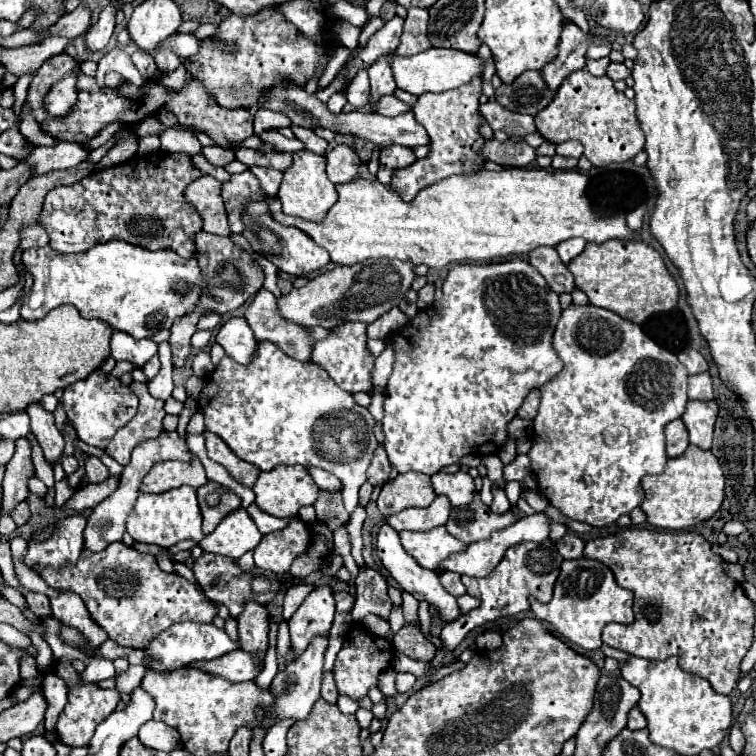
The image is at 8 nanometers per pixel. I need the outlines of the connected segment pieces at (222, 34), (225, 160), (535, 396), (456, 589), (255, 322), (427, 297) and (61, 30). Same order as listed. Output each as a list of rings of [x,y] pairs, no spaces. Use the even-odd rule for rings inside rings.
[[[268,5],[268,7],[262,7],[258,13],[254,13],[254,15],[248,15],[248,17],[240,17],[240,15],[228,15],[220,25],[218,25],[218,31],[216,31],[216,35],[212,35],[212,37],[208,37],[202,45],[200,45],[200,51],[196,53],[196,55],[192,55],[192,57],[188,57],[188,59],[182,59],[182,63],[184,63],[184,67],[186,67],[186,71],[190,73],[190,75],[194,75],[196,79],[200,79],[202,83],[204,83],[204,87],[206,87],[206,91],[208,91],[208,95],[210,97],[214,97],[214,101],[220,105],[220,107],[226,107],[226,109],[240,109],[240,107],[244,107],[244,109],[252,109],[252,107],[260,107],[260,99],[266,95],[266,91],[270,91],[274,85],[282,85],[282,83],[288,83],[288,81],[292,81],[294,85],[300,85],[300,87],[304,87],[312,77],[316,77],[318,75],[318,67],[322,69],[322,73],[324,73],[324,69],[326,69],[326,65],[328,65],[328,61],[330,61],[330,57],[334,55],[334,51],[336,51],[336,47],[340,47],[342,43],[340,43],[340,39],[336,37],[336,33],[334,33],[334,29],[332,29],[332,25],[334,25],[334,19],[330,17],[330,15],[326,15],[326,21],[322,21],[322,25],[320,25],[320,39],[322,39],[322,45],[324,45],[324,51],[320,51],[318,49],[318,43],[314,41],[314,39],[310,39],[310,37],[306,37],[304,33],[300,33],[280,11],[278,11],[278,5]],[[214,41],[222,41],[222,43],[226,43],[226,45],[232,45],[234,47],[234,51],[230,51],[230,53],[222,53],[216,45],[214,45]]]
[[[204,147],[202,155],[212,165],[218,165],[218,167],[224,167],[224,165],[228,165],[234,159],[234,151],[232,149],[222,149],[222,147]]]
[[[532,391],[528,395],[528,399],[524,399],[520,411],[518,411],[518,417],[524,417],[524,419],[534,419],[536,413],[538,413],[538,405],[540,405],[540,391]]]
[[[442,573],[440,575],[440,579],[442,579],[442,585],[446,587],[446,591],[448,593],[452,593],[454,597],[460,597],[460,595],[466,595],[466,587],[462,585],[462,581],[460,581],[460,575],[454,575],[454,573]]]
[[[260,289],[250,307],[246,309],[246,321],[254,335],[262,341],[270,341],[280,347],[288,357],[298,361],[310,361],[314,339],[308,327],[286,321],[276,305],[276,297],[268,289]],[[294,343],[294,345],[288,345]]]
[[[427,283],[419,292],[417,306],[419,310],[424,310],[429,307],[429,304],[434,302],[435,285]]]
[[[76,7],[72,13],[66,13],[48,35],[62,35],[62,37],[80,37],[82,33],[86,33],[86,29],[90,27],[90,19],[92,19],[92,11],[86,7]]]

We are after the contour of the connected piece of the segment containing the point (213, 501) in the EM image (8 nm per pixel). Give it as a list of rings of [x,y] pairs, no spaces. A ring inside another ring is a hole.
[[[208,481],[206,485],[202,485],[198,489],[198,503],[200,503],[200,511],[202,511],[202,531],[204,535],[212,533],[218,523],[232,513],[234,509],[240,507],[240,497],[236,493],[232,493],[230,489]]]

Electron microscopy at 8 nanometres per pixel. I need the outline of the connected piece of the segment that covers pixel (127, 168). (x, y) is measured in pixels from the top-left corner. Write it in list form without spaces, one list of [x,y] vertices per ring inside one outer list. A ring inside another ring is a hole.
[[[164,153],[161,157],[136,155],[126,163],[108,169],[96,169],[74,185],[54,187],[46,195],[40,223],[50,235],[50,247],[58,253],[80,253],[92,245],[122,239],[126,243],[146,247],[148,251],[172,249],[180,257],[190,259],[196,253],[194,237],[198,231],[202,231],[202,217],[198,215],[196,207],[184,199],[184,191],[192,181],[200,177],[204,177],[204,173],[192,165],[192,155],[188,153]]]

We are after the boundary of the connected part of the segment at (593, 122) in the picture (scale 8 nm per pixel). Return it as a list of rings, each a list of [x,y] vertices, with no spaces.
[[[586,69],[576,71],[562,83],[550,107],[536,115],[536,127],[538,133],[554,145],[570,139],[580,141],[584,145],[584,157],[594,167],[630,161],[644,149],[644,135],[638,131],[634,101],[618,93],[610,77],[594,77]]]

